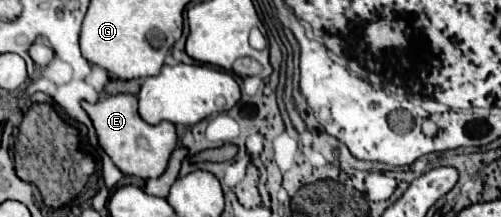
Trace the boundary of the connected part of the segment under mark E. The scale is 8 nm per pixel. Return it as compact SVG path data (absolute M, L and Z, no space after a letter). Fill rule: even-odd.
M131 94L107 96L107 98L101 98L97 104L81 102L81 108L87 112L87 116L95 126L99 146L123 174L149 180L149 178L159 178L165 172L171 152L175 150L175 144L177 144L175 126L171 122L159 122L157 126L149 126L137 114L137 98ZM139 134L143 134L149 140L149 150L141 150L135 146L135 136Z

